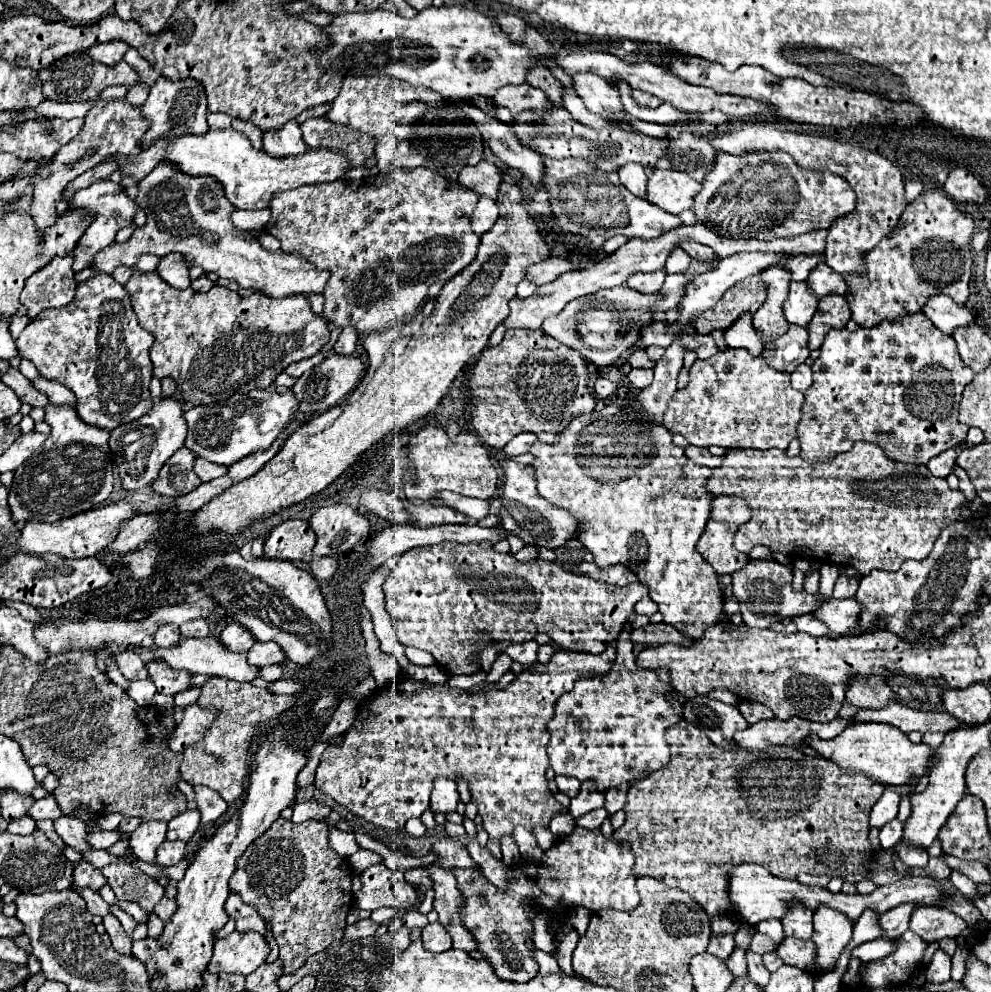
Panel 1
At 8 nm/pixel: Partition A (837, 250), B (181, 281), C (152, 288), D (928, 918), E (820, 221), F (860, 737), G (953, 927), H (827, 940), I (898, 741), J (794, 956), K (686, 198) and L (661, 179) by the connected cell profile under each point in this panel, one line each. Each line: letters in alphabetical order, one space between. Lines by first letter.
A
B
C
D G
E
F I
H
J
K L

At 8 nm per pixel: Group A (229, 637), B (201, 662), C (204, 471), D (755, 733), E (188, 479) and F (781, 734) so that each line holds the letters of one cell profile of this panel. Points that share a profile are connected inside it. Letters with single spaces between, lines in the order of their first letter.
A
B
C
D F
E

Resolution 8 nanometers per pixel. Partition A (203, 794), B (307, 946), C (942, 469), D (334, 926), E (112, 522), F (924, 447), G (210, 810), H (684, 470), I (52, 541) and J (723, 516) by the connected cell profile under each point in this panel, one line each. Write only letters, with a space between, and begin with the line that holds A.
A G
B D
C
E I
F
H
J

